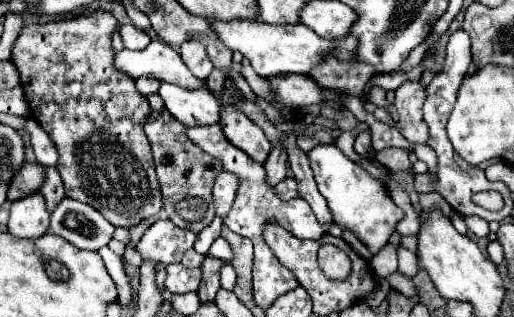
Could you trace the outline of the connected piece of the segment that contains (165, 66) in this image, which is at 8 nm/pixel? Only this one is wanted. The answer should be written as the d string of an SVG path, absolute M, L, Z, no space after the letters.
M153 40L145 50L121 50L115 54L115 68L139 78L141 74L155 74L161 82L171 82L187 90L205 88L205 80L197 80L171 46Z

